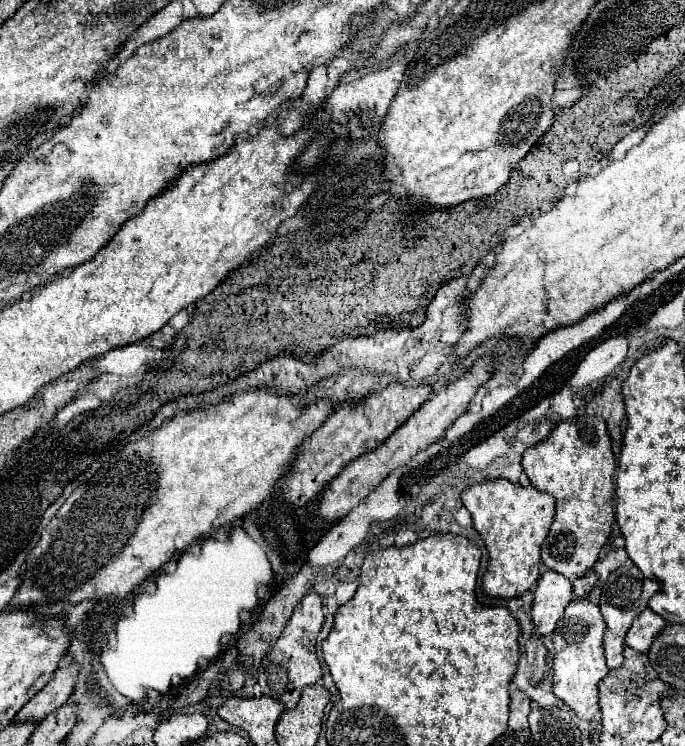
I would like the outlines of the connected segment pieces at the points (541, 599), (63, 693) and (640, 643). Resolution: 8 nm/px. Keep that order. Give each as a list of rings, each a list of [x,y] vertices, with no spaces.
[[[546,569],[534,589],[532,601],[532,623],[540,635],[550,635],[556,629],[558,619],[562,617],[566,605],[572,601],[572,583],[556,573]]]
[[[76,663],[62,667],[60,671],[54,673],[54,677],[50,679],[50,683],[36,693],[14,717],[14,723],[26,723],[26,721],[36,721],[40,723],[42,719],[46,719],[52,711],[56,711],[58,707],[62,707],[68,697],[74,691],[74,683],[78,677],[78,667]]]
[[[644,609],[640,617],[636,617],[632,627],[628,629],[624,643],[638,653],[648,653],[654,635],[658,635],[664,627],[666,627],[666,621],[660,615],[652,613],[650,609]]]

